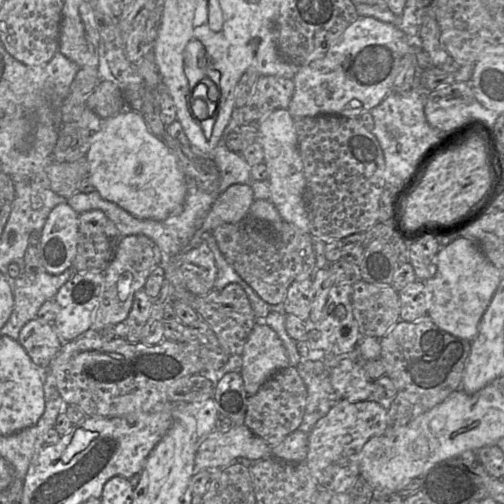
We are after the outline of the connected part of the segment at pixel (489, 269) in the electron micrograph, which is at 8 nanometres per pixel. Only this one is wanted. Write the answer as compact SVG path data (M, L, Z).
M460 237L439 250L435 276L424 281L427 316L443 331L472 342L479 322L503 277L480 249L479 242Z

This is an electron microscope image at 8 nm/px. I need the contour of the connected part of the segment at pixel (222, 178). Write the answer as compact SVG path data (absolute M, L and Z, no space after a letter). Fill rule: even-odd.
M235 106L229 123L225 127L217 146L212 150L212 158L219 171L219 192L232 184L251 183L251 166L235 152L228 149L226 139L230 132L239 127L239 108Z

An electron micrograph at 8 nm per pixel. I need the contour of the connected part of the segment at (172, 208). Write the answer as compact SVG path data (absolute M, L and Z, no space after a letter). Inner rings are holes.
M123 109L115 116L103 119L100 129L92 133L91 145L85 158L89 165L88 177L95 191L133 216L140 219L164 220L181 211L187 193L186 176L180 169L174 153L162 138L149 130L140 112Z

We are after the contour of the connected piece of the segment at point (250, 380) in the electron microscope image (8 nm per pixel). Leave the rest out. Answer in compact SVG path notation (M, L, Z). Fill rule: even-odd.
M263 324L253 327L241 357L241 375L249 396L256 394L273 373L290 366L283 342L271 327Z

